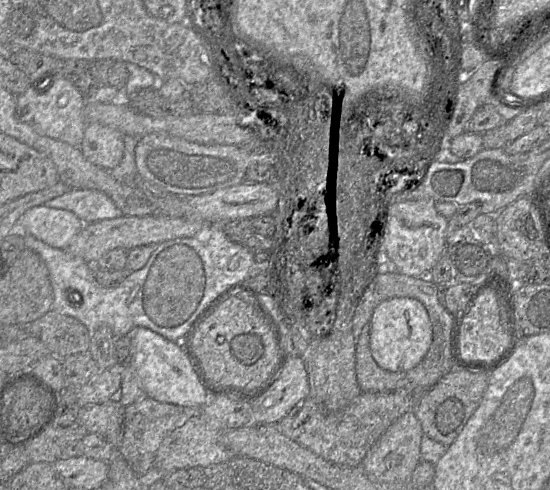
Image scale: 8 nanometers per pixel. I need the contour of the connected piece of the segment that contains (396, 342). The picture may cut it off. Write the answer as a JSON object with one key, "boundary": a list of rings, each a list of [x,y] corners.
{"boundary":[[[394,297],[377,305],[370,320],[370,349],[376,363],[391,372],[416,367],[428,353],[433,340],[432,323],[422,302],[410,297]]]}

